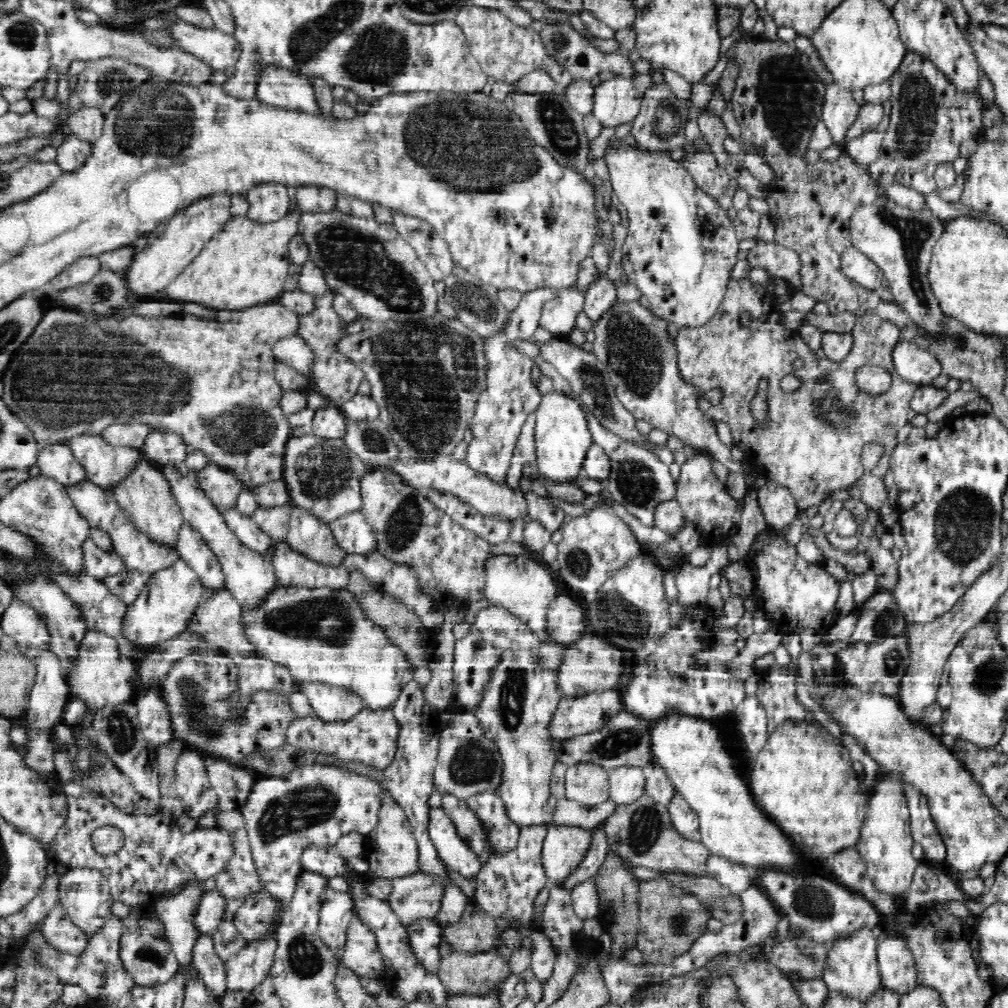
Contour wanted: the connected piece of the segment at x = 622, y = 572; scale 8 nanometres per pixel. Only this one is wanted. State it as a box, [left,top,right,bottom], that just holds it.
[601,556,670,636]

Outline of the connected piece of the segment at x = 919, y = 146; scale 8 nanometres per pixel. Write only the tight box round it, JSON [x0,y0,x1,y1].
[867,51,984,195]

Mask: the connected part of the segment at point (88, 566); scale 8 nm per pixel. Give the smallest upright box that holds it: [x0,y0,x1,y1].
[81,537,126,580]

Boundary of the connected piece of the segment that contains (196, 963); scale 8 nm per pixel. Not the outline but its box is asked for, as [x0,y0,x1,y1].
[191,935,226,998]

